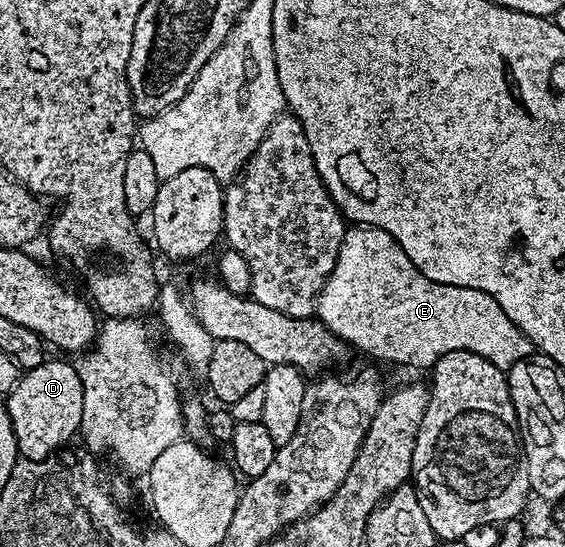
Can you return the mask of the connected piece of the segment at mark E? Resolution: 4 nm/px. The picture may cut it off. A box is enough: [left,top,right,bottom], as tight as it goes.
[316,226,534,370]

